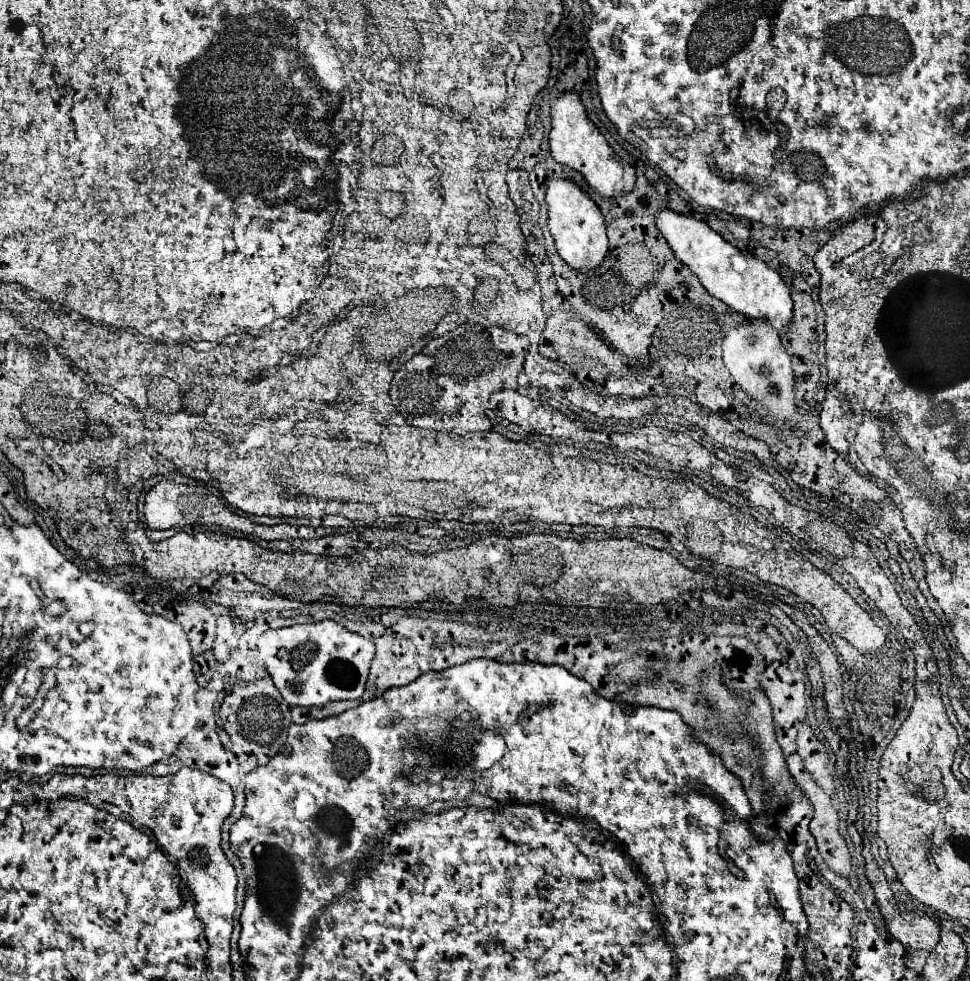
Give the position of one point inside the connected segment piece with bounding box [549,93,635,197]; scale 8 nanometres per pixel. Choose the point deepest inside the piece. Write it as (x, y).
(574, 141)

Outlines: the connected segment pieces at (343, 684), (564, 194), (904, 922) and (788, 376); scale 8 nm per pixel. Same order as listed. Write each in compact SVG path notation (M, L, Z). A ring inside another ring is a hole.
M325 619L311 625L291 625L291 627L265 631L259 637L257 647L263 661L267 663L267 671L275 687L279 689L279 693L289 705L303 705L303 707L317 705L319 707L329 701L359 699L363 695L369 667L375 657L375 647L369 647L365 643L373 643L373 641L343 629L335 621ZM351 643L357 643L357 645L351 645ZM277 647L279 647L279 653L293 651L293 657L289 659L269 657L269 653L273 653ZM313 649L317 649L317 653Z
M553 179L547 187L545 201L549 205L549 231L555 239L555 247L561 259L577 271L597 267L607 253L605 219L599 207L589 199L585 191L579 189L579 185L569 179Z
M863 845L863 857L867 863L867 877L871 881L871 887L875 891L875 899L879 905L879 911L885 919L887 931L901 941L905 947L911 949L923 949L923 951L933 951L933 947L939 943L939 925L927 917L927 915L917 915L911 909L911 903L907 903L907 889L901 885L897 873L893 871L891 863L887 857L883 857L881 845Z
M753 321L751 325L737 325L729 329L721 343L721 359L733 381L763 407L767 423L789 423L797 411L793 395L793 371L791 359L785 353L779 333L763 323Z

